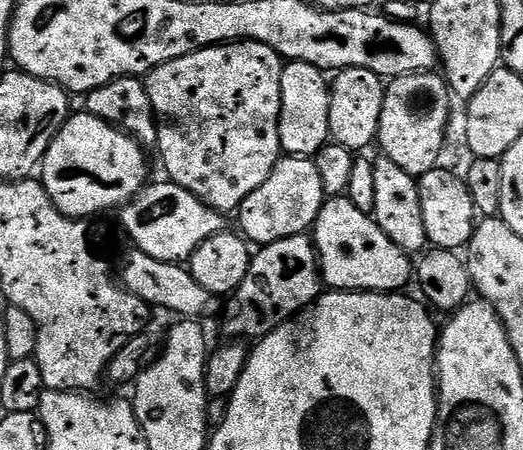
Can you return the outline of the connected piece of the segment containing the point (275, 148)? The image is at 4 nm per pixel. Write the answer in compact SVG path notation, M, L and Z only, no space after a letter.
M239 41L237 43L222 43L219 47L205 47L199 51L188 53L179 59L173 59L167 63L162 63L155 71L151 71L145 76L144 82L148 89L148 97L152 97L152 109L158 116L158 145L157 154L162 154L162 167L166 170L165 178L171 183L180 185L188 189L200 201L204 201L214 211L223 213L237 212L242 202L248 197L248 193L256 193L264 181L272 173L272 169L277 165L280 156L283 154L280 145L280 77L284 60L277 55L271 47L263 43L252 43L249 41Z

